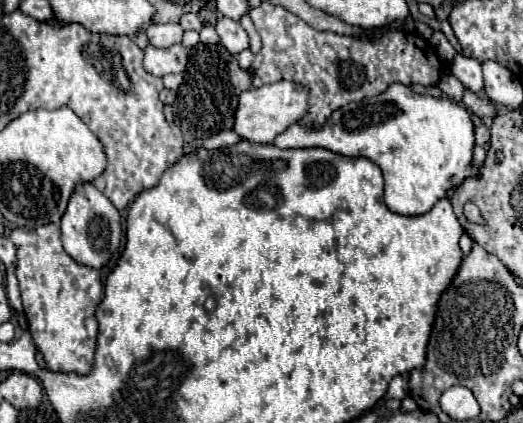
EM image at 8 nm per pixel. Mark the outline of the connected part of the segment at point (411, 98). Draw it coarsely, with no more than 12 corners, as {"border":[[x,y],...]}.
{"border":[[405,84],[291,124],[277,148],[369,158],[395,214],[467,176],[471,114]]}

